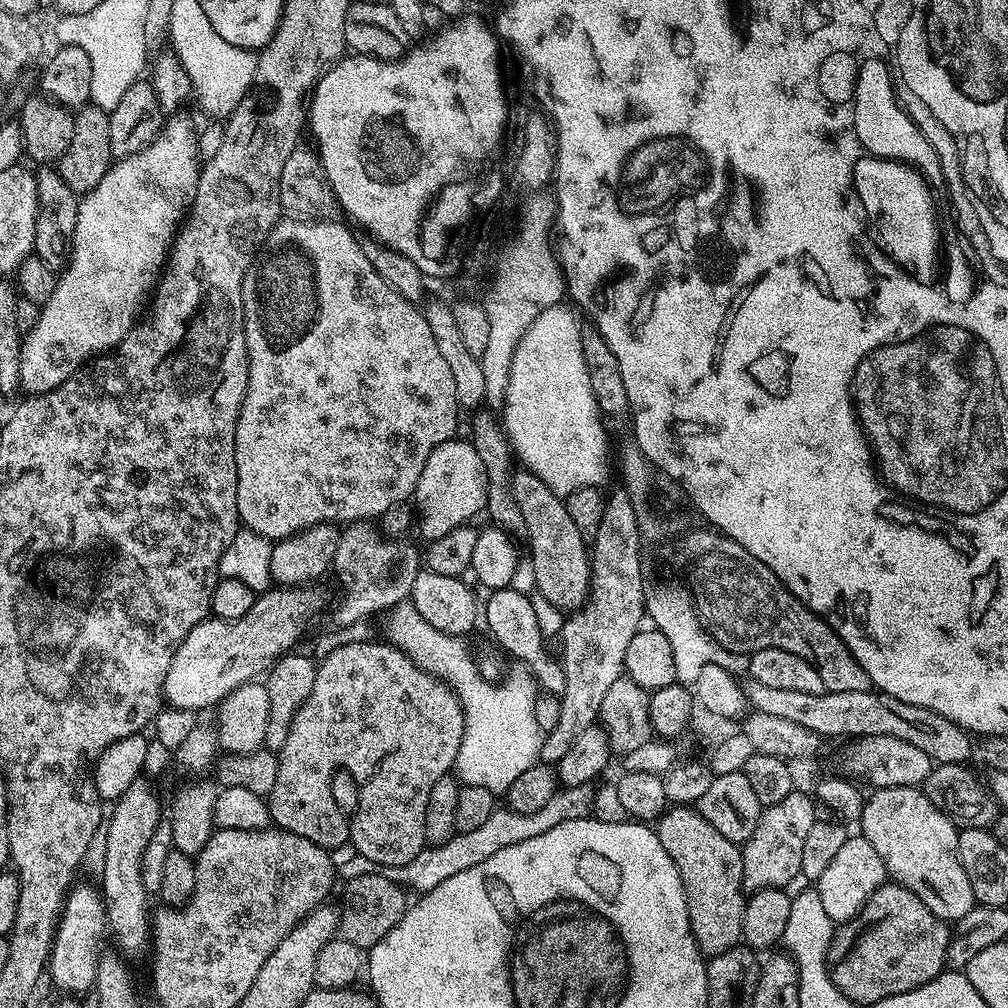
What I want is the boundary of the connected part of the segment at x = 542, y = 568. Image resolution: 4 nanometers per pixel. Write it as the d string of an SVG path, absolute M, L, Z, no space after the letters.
M527 470L513 471L512 489L514 498L518 498L518 510L522 510L523 535L528 536L535 591L558 609L580 608L588 599L592 566L589 545L582 534L578 534L578 526L570 519L570 510L566 510L564 500L556 496L546 482Z

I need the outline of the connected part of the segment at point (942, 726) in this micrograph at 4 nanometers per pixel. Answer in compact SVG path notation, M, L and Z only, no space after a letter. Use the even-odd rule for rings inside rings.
M751 678L745 679L742 687L747 707L751 711L787 718L798 726L806 726L806 730L821 738L827 736L902 738L902 742L910 742L910 746L922 750L922 754L929 756L936 764L964 764L972 755L973 737L954 722L950 722L950 718L942 718L942 714L934 710L926 710L922 706L890 698L890 694L879 690L842 690L805 694L799 690L777 690L775 686L765 686Z

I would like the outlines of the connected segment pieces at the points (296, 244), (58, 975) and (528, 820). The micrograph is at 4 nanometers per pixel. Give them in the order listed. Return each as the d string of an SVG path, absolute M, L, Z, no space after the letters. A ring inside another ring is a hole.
M281 218L268 229L255 257L254 266L248 269L244 276L242 286L242 310L244 311L244 333L246 334L246 350L248 351L248 389L242 402L242 410L236 427L236 469L238 470L238 514L240 523L249 532L254 532L266 538L269 542L284 540L287 536L293 536L301 532L303 528L309 528L314 524L337 524L347 526L354 520L372 520L380 518L384 512L390 510L395 504L403 504L413 499L413 492L418 486L418 480L422 475L423 467L431 451L441 446L447 440L457 435L456 423L460 420L462 409L456 401L454 394L454 377L442 353L438 350L438 342L434 342L434 334L430 334L430 326L426 326L426 318L419 307L415 308L406 297L400 292L395 292L386 281L380 277L378 269L372 265L370 257L364 253L364 248L352 237L352 232L342 225L336 224L335 219L330 220L309 220L307 218Z
M75 887L67 896L58 919L56 937L52 941L50 957L50 980L57 989L66 988L67 993L84 992L96 983L96 971L102 955L100 938L106 933L106 909L99 887Z
M582 783L580 786L561 787L557 789L553 798L546 802L545 806L536 810L532 814L520 814L507 806L497 808L494 814L490 815L485 825L478 826L475 830L457 833L448 841L438 845L426 846L414 857L410 863L403 866L388 866L381 863L374 863L360 854L356 854L353 859L337 868L337 877L344 882L361 877L365 874L378 874L380 877L390 878L398 885L407 886L418 890L419 893L428 892L437 888L442 882L454 874L460 874L463 870L468 870L471 866L476 866L479 862L484 862L490 855L498 853L506 846L512 846L517 842L524 842L535 835L544 834L546 830L558 825L564 820L587 819L593 808L596 788L593 783Z

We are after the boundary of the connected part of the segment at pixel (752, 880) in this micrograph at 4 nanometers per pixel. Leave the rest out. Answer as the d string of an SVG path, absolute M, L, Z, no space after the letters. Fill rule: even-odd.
M793 790L790 794L786 794L786 798L782 798L782 802L769 804L761 811L754 832L740 848L742 878L744 887L749 893L763 888L787 889L788 883L800 876L802 845L806 843L806 833L810 830L810 826L818 823L817 805L809 793L808 796L800 790Z

